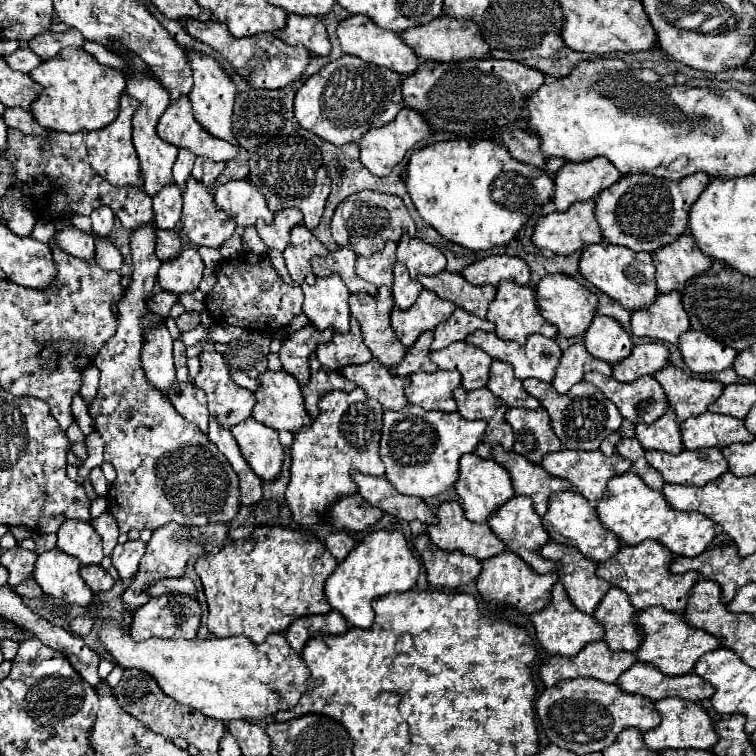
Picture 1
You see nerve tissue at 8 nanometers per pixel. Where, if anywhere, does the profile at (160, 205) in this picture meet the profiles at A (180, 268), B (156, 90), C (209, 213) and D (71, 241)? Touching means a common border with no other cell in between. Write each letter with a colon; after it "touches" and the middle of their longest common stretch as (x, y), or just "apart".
A: apart
B: touches (162, 188)
C: touches (181, 210)
D: apart

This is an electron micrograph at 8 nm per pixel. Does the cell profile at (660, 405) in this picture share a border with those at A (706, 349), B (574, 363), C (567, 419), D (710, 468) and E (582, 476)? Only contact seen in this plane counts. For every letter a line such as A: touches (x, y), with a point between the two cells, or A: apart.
A: apart
B: touches (595, 371)
C: touches (605, 396)
D: apart
E: apart

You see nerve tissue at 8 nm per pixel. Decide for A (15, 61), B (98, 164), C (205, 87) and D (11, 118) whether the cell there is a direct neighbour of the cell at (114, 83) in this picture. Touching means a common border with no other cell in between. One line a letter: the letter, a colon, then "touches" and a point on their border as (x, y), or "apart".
A: touches (36, 67)
B: touches (114, 119)
C: apart
D: touches (38, 122)

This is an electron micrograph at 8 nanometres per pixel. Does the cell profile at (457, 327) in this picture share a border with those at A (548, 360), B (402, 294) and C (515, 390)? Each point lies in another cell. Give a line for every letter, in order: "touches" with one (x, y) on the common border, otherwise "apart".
A: touches (477, 330)
B: apart
C: apart

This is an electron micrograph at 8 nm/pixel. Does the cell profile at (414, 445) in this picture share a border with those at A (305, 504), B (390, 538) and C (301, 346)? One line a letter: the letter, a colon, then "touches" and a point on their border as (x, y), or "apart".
A: touches (379, 442)
B: apart
C: apart

